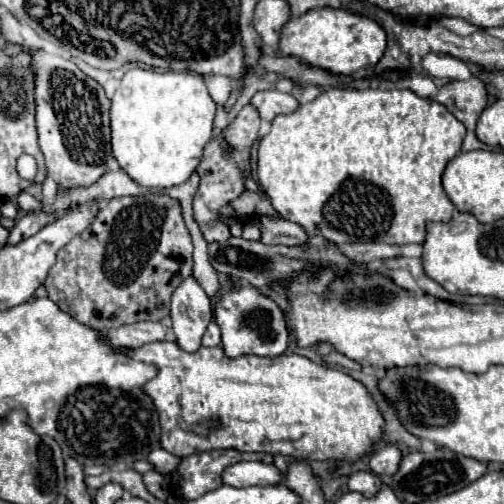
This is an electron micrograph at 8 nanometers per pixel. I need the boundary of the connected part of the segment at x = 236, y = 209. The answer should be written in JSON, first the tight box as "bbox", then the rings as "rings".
{"bbox":[220,190,278,224],"rings":[[[244,190],[236,200],[228,202],[224,208],[220,208],[220,218],[224,224],[234,224],[234,222],[248,222],[252,218],[258,218],[262,214],[268,216],[278,216],[276,210],[272,208],[272,204],[266,200],[266,194],[262,190],[252,192],[252,190]]]}

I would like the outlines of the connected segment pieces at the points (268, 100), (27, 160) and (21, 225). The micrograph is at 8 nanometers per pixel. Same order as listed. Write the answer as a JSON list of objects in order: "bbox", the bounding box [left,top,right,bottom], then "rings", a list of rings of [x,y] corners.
[{"bbox":[252,90,300,122],"rings":[[[264,90],[252,96],[252,104],[256,106],[262,120],[272,122],[278,114],[292,114],[298,110],[300,102],[286,92],[280,90]]]},{"bbox":[16,155,37,181],"rings":[[[22,155],[18,158],[16,169],[20,177],[32,181],[37,173],[37,164],[33,157]]]},{"bbox":[6,212,54,244],"rings":[[[38,212],[38,214],[26,214],[26,216],[22,216],[18,222],[16,222],[16,226],[12,228],[12,232],[10,232],[10,236],[8,236],[8,240],[6,240],[6,244],[18,244],[20,240],[24,240],[24,238],[28,238],[28,236],[34,236],[40,228],[44,228],[48,222],[52,222],[54,218],[50,216],[50,214],[46,214],[46,212]]]}]

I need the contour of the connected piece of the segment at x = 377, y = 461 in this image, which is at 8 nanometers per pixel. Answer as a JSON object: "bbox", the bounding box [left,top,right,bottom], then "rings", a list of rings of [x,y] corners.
{"bbox":[370,444,402,476],"rings":[[[386,444],[386,446],[382,446],[380,450],[376,450],[376,452],[370,454],[370,468],[372,468],[372,472],[376,472],[376,474],[392,476],[392,474],[398,470],[400,458],[402,458],[400,450],[398,450],[394,444]]]}

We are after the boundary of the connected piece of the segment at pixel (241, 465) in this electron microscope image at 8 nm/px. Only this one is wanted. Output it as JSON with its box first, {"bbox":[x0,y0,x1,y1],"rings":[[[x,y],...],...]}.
{"bbox":[222,462,284,488],"rings":[[[238,462],[228,466],[222,472],[222,482],[228,486],[244,488],[252,484],[260,486],[272,486],[272,484],[282,484],[284,476],[274,464],[264,464],[264,462]]]}

